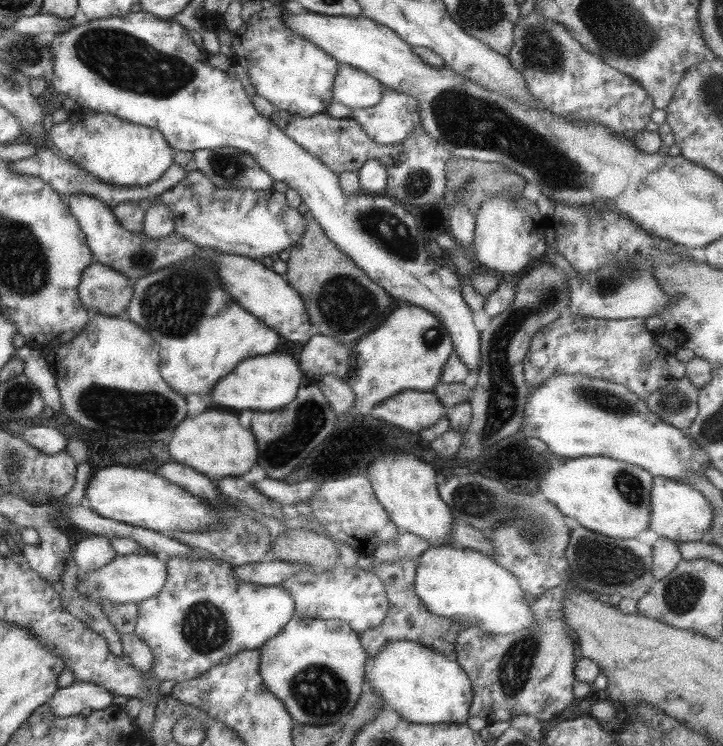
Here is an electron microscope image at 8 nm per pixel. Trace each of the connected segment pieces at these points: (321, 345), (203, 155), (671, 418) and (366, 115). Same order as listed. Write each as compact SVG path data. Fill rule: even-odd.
M315 334L302 347L298 364L304 385L315 385L324 374L347 379L351 348L328 335Z
M230 147L198 150L192 154L192 168L204 174L218 188L266 190L274 180L252 156Z
M685 376L672 378L664 387L655 390L644 400L659 420L678 429L689 428L697 417L699 388Z
M384 88L380 102L367 109L352 110L351 117L364 129L364 132L372 138L372 141L381 146L404 143L408 135L421 126L419 102L409 94Z

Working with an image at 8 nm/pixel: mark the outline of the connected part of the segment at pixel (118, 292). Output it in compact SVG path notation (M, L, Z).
M91 263L82 273L78 296L91 313L124 317L134 294L134 281L100 263Z

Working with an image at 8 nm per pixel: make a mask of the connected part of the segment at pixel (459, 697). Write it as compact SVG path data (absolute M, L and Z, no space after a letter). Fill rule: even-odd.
M392 642L384 645L384 648L369 662L372 668L366 670L365 678L370 689L384 701L385 708L395 710L406 721L427 725L460 724L466 723L470 718L469 708L474 696L472 682L460 667L454 653L449 655L439 653L416 642Z

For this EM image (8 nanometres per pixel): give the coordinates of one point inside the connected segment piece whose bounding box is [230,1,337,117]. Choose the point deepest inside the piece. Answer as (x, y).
(291, 73)

